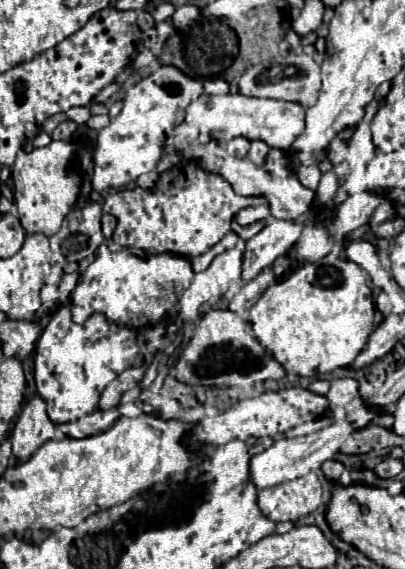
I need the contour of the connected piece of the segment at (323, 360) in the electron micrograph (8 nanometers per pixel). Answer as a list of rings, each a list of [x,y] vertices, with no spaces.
[[[328,254],[320,264],[298,262],[292,266],[252,304],[246,322],[262,348],[284,366],[286,374],[310,380],[352,364],[378,326],[364,272],[340,254]]]

